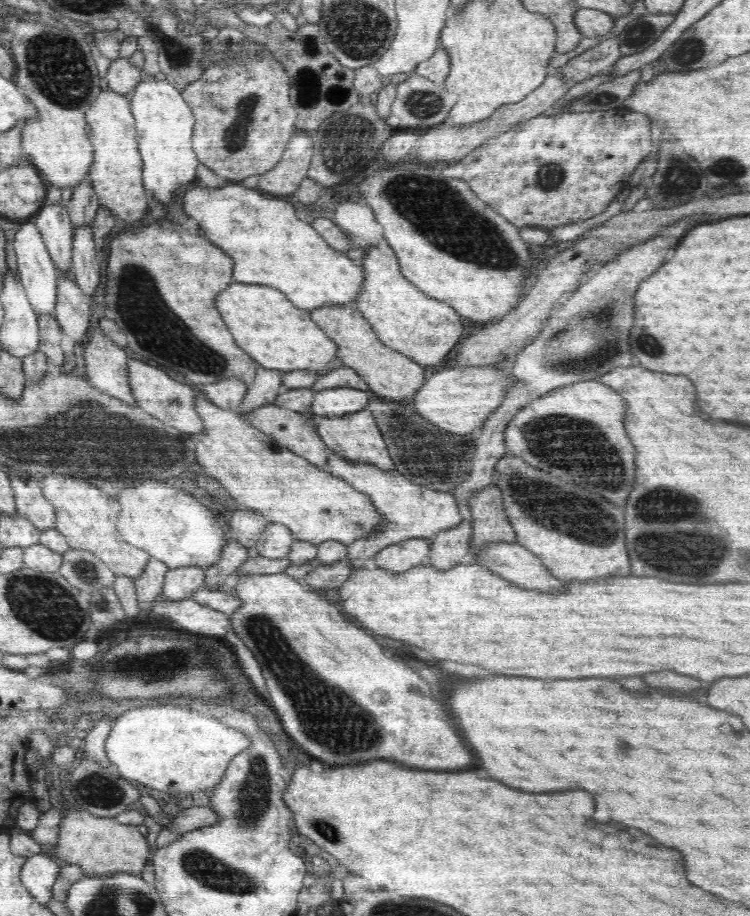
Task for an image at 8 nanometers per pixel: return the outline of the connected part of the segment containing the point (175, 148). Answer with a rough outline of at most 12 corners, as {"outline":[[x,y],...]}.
{"outline":[[166,79],[132,89],[143,184],[170,202],[196,178],[195,116]]}

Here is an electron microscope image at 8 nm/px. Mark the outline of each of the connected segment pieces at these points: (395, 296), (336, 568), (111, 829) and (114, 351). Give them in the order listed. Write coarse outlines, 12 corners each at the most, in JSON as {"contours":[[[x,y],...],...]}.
{"contours":[[[386,239],[353,302],[380,342],[425,366],[458,346],[448,303],[402,275]],[[348,556],[302,578],[312,590],[335,590],[351,575]],[[68,808],[52,854],[88,876],[140,875],[136,825]],[[102,331],[82,345],[89,383],[138,407],[129,358]]]}

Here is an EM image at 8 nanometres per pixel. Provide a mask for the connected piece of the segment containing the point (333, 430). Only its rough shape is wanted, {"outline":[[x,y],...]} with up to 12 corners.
{"outline":[[373,414],[319,417],[317,432],[352,463],[395,470]]}

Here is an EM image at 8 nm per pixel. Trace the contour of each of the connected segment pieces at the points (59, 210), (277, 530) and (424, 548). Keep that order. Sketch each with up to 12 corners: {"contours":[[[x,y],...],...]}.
{"contours":[[[45,203],[32,221],[58,274],[70,274],[67,206]],[[268,523],[256,548],[283,559],[295,538],[284,524]],[[432,538],[382,548],[368,569],[396,574],[426,563]]]}

